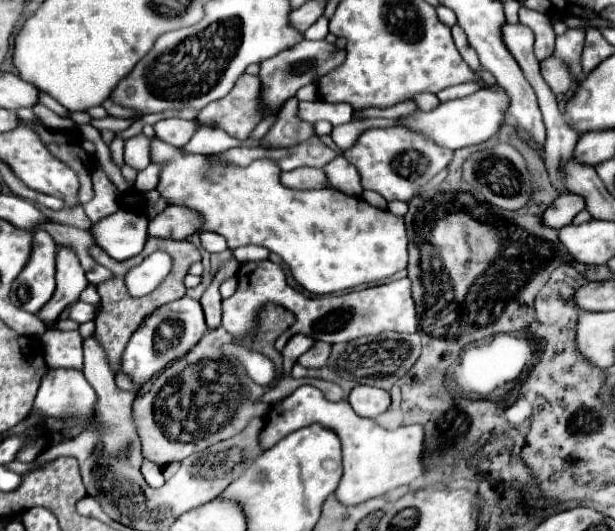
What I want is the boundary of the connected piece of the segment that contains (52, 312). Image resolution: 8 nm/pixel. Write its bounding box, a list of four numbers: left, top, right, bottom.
[38,247,88,323]

